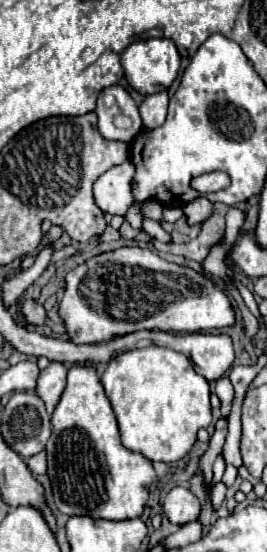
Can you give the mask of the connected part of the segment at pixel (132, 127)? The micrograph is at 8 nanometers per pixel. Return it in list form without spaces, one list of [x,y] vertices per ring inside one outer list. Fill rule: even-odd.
[[[119,84],[109,86],[99,94],[95,114],[99,118],[99,132],[107,140],[131,142],[131,138],[141,130],[139,108],[129,92]],[[105,98],[113,98],[113,104],[105,106]]]

